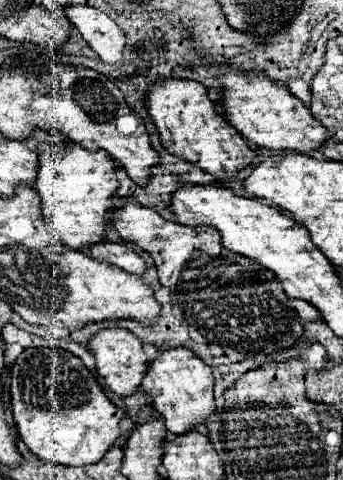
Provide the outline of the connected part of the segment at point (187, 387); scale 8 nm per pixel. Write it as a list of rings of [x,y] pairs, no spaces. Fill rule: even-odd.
[[[189,349],[159,351],[159,357],[149,365],[141,389],[147,397],[151,397],[153,407],[163,415],[171,435],[183,435],[199,425],[205,425],[215,413],[211,367]]]

